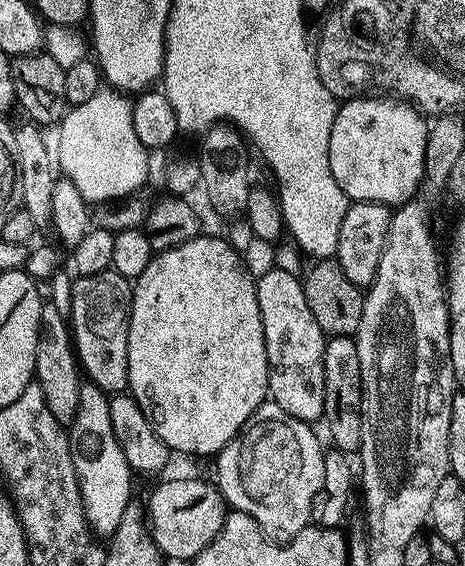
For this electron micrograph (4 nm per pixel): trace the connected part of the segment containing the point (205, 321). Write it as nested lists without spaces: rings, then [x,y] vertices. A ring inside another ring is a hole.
[[[200,234],[188,242],[184,242],[175,248],[169,248],[154,255],[148,262],[144,274],[133,281],[134,297],[132,298],[132,310],[130,311],[130,325],[128,326],[128,392],[133,396],[140,410],[149,418],[154,432],[163,442],[170,447],[171,453],[187,452],[190,456],[217,457],[222,447],[248,422],[250,415],[254,413],[267,399],[270,383],[268,374],[268,354],[264,342],[264,326],[260,318],[260,306],[256,298],[255,273],[246,269],[243,253],[236,251],[230,245],[229,239],[218,236],[206,236]]]

